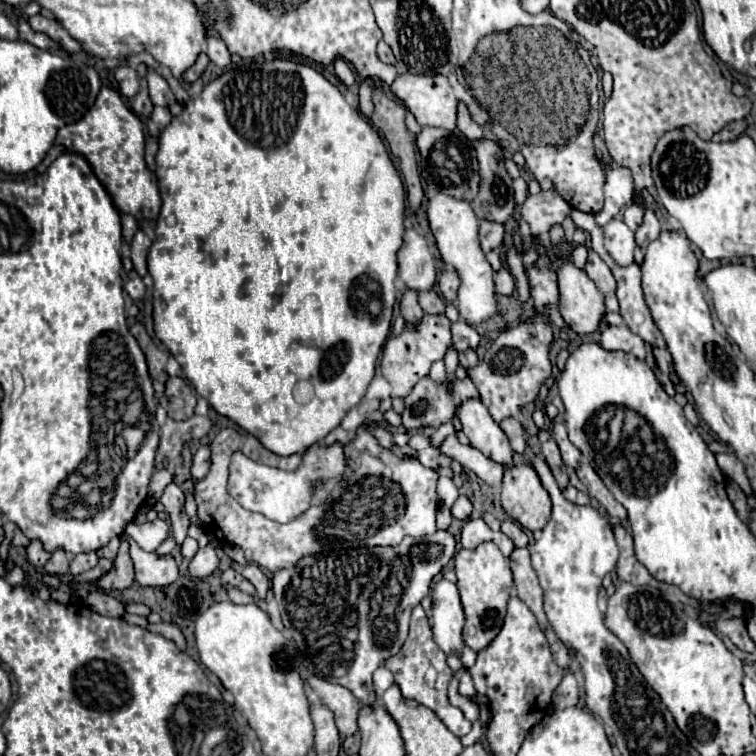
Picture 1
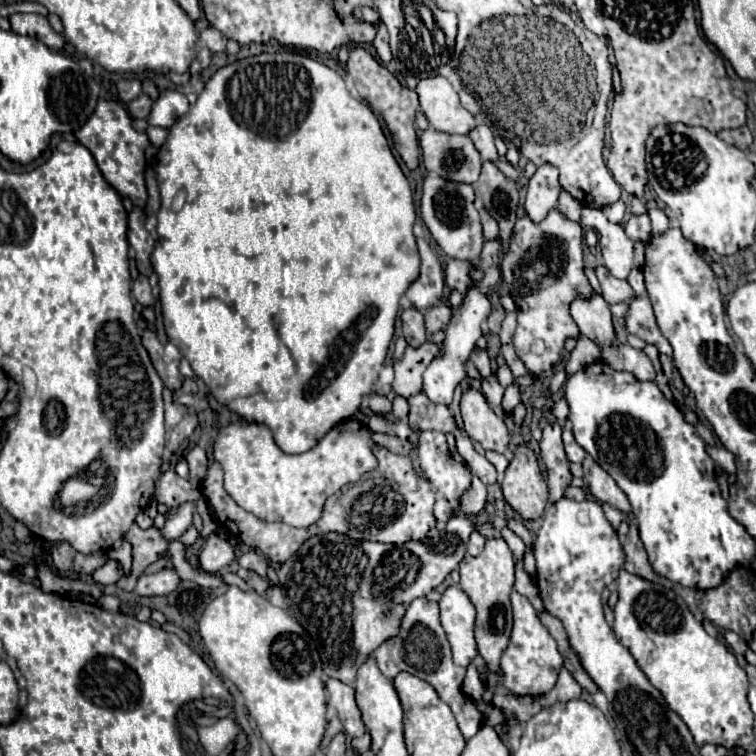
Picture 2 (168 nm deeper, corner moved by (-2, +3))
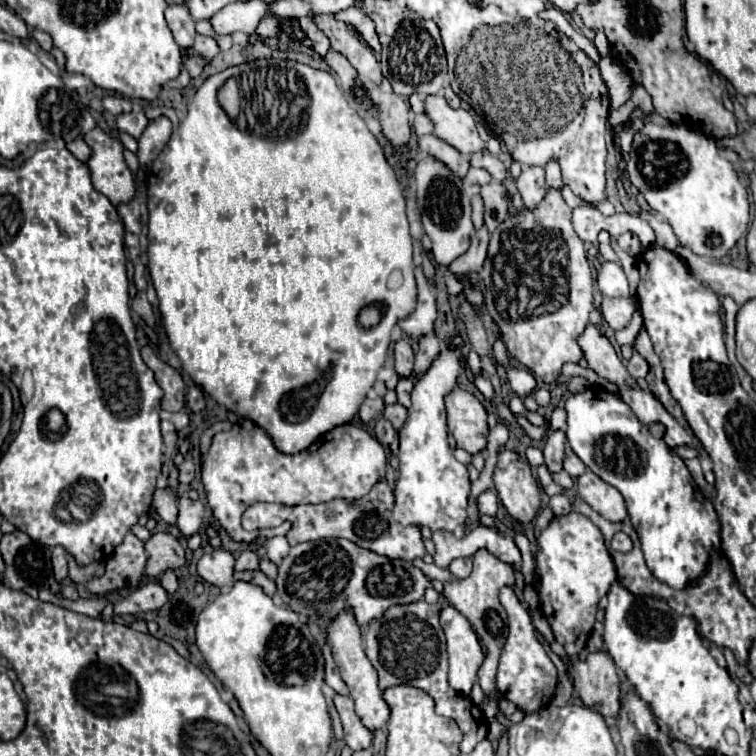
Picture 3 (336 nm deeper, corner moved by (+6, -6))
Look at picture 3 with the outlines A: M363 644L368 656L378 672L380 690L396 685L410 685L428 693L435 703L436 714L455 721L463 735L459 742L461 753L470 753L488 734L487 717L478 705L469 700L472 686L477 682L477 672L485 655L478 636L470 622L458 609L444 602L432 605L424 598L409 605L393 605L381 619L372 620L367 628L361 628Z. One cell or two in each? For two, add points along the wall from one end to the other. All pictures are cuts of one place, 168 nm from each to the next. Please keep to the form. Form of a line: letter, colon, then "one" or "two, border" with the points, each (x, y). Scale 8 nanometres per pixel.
A: two, border (440, 605), (438, 619), (445, 639), (448, 664), (447, 682), (459, 693), (467, 697)

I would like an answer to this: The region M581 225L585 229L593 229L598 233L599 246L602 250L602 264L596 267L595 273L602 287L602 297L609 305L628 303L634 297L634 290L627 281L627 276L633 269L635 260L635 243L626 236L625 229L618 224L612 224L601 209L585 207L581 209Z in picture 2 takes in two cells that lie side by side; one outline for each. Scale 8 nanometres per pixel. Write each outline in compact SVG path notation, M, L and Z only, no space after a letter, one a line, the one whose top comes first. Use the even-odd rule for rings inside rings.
M585 207L581 209L581 225L598 233L602 250L602 265L618 279L627 279L635 260L635 243L626 236L625 229L612 224L601 209Z
M602 264L596 267L595 273L602 287L601 295L607 304L628 303L634 297L634 290L627 279L614 278Z

